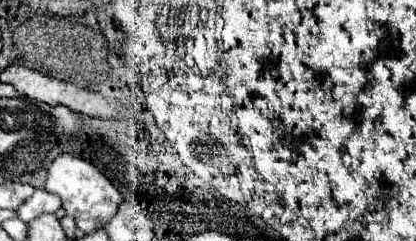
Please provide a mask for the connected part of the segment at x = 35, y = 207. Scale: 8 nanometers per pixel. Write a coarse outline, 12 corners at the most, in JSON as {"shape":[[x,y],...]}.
{"shape":[[34,189],[18,207],[18,217],[30,223],[36,215],[54,213],[60,197]]}

